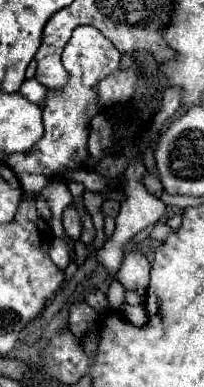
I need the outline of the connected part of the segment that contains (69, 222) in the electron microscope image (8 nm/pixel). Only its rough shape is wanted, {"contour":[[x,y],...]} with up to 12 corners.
{"contour":[[73,204],[63,210],[63,230],[73,240],[81,234],[81,218]]}

